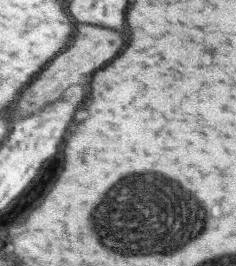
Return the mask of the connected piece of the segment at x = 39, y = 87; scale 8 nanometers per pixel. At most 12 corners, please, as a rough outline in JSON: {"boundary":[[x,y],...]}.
{"boundary":[[76,22],[73,46],[27,88],[17,112],[60,100],[111,60],[123,38]]}

